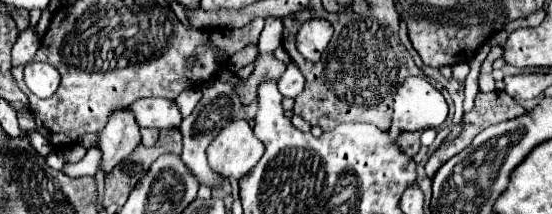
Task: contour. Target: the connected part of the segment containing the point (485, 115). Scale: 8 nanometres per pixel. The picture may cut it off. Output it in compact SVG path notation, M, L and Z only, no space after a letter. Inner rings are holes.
M493 91L493 93L477 93L475 105L469 113L463 115L463 131L453 143L443 143L441 147L435 149L435 153L427 161L427 175L433 177L435 169L449 161L453 155L457 155L463 147L467 147L473 137L483 131L489 125L509 121L515 117L521 117L525 109L511 99L505 91Z

